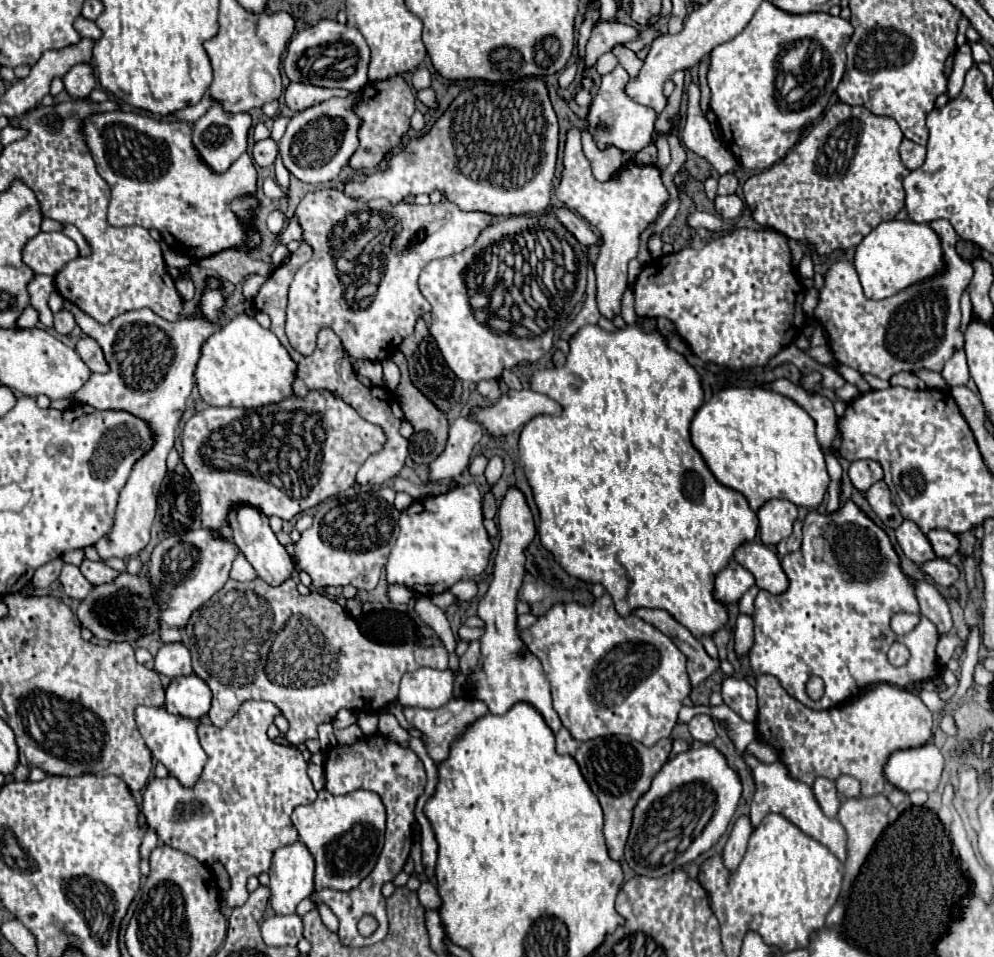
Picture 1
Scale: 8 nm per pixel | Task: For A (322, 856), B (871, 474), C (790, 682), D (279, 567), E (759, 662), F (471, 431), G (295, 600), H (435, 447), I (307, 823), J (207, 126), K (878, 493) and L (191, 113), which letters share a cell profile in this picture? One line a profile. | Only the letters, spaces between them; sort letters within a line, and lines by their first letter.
A I
B
C E
D
F
G
H
J
K
L

